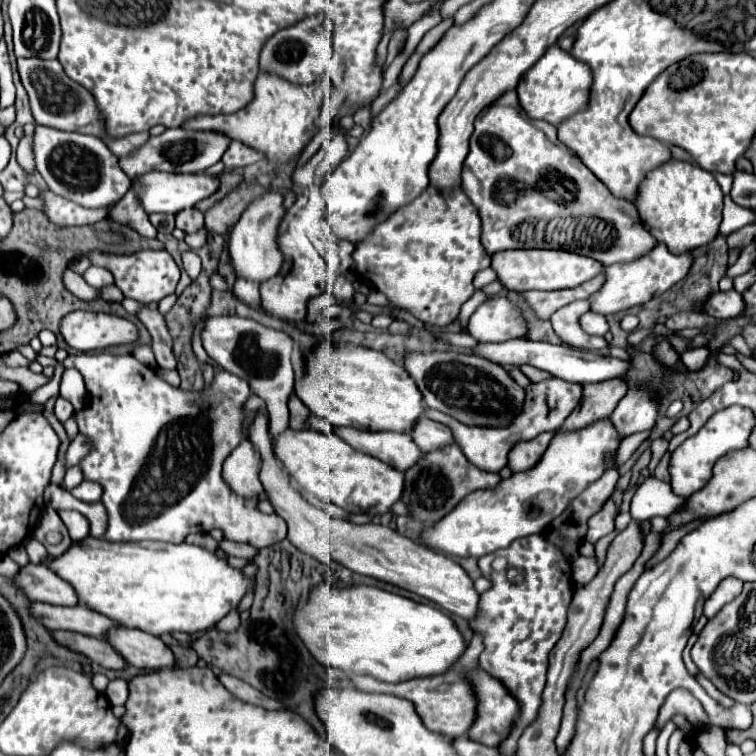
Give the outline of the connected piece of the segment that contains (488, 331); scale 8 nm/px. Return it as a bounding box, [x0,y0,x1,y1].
[469,298,525,342]

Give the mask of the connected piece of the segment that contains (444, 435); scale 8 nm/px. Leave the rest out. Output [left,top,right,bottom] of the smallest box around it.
[411,416,455,452]

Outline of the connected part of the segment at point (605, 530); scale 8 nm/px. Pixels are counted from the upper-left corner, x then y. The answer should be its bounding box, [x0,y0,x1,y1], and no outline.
[585,498,619,544]

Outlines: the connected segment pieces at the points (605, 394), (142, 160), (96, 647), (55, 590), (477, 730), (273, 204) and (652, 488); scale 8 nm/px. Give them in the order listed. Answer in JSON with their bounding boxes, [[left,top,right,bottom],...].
[[559,380,627,432],[121,128,231,180],[55,632,129,670],[15,564,79,606],[469,672,521,746],[229,192,283,284],[631,478,687,522]]

